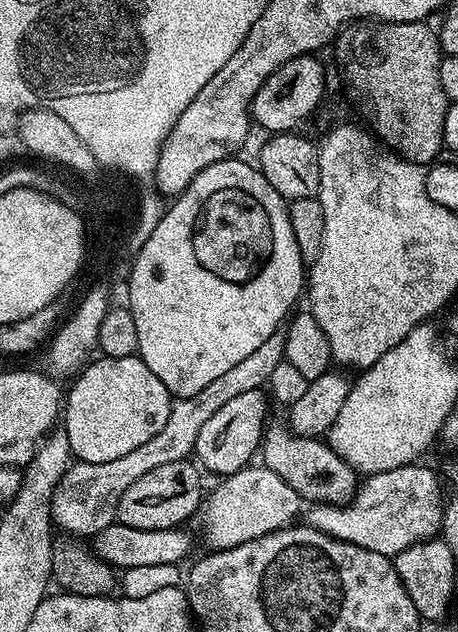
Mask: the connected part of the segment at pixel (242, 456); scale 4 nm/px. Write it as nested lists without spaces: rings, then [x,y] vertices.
[[[263,389],[242,392],[242,396],[234,396],[234,400],[222,404],[222,408],[218,408],[218,412],[214,412],[210,420],[206,420],[202,432],[198,432],[194,451],[195,457],[200,457],[199,465],[205,471],[213,470],[216,476],[233,474],[253,461],[252,453],[255,455],[259,451],[266,423],[269,421],[269,399],[266,394],[264,399],[264,394]]]

